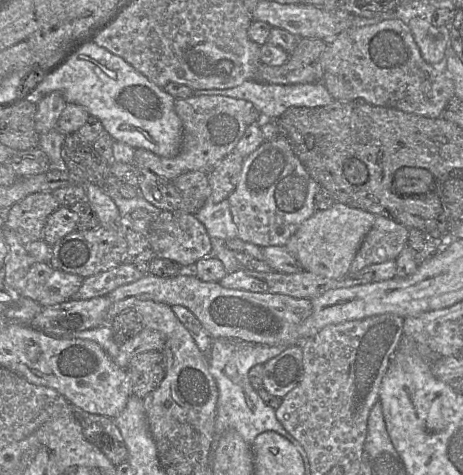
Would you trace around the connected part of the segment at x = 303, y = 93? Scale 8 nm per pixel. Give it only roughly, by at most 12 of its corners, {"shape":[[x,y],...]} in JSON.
{"shape":[[244,81],[192,96],[251,102],[265,120],[290,107],[320,107],[334,99],[322,82],[277,85]]}

